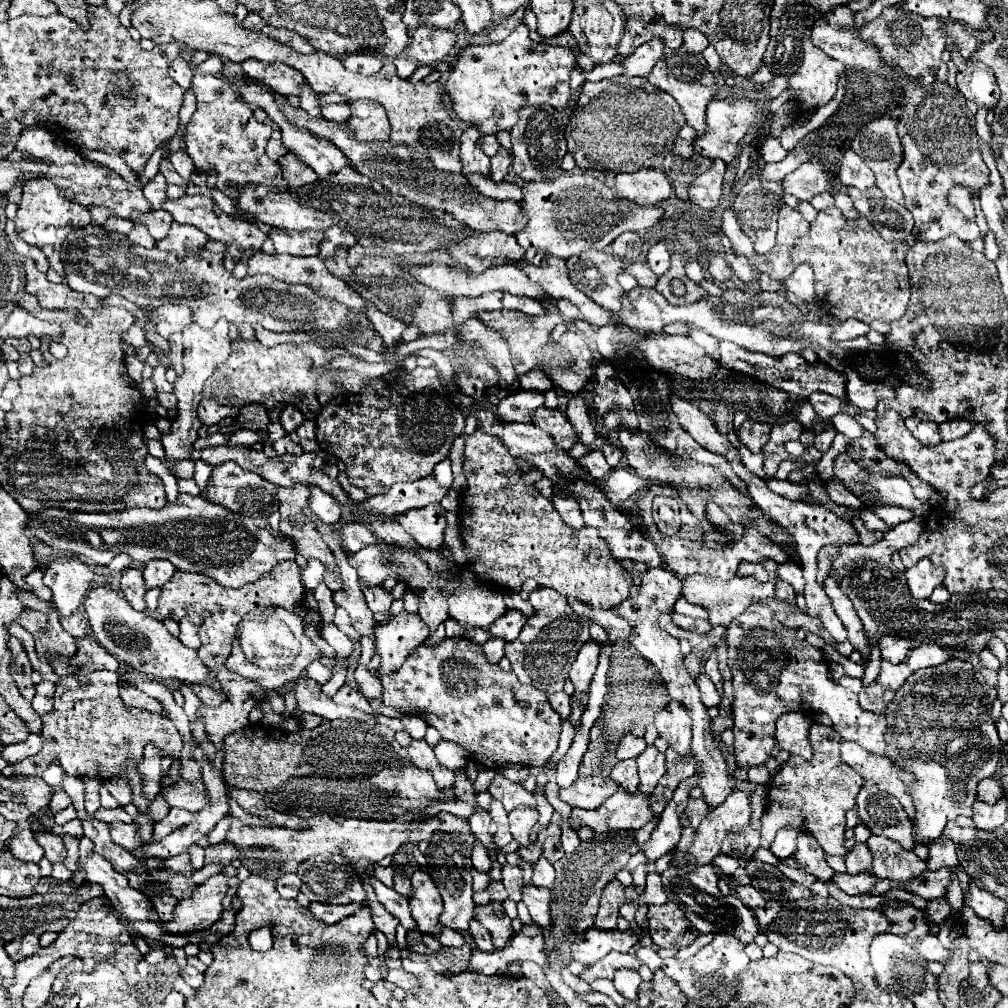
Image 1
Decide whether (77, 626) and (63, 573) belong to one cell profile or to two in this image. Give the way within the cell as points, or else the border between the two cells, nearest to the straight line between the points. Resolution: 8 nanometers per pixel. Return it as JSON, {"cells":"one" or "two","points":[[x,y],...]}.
{"cells":"two","points":[[59,615],[68,617],[74,614],[74,612],[77,612],[81,608]]}

